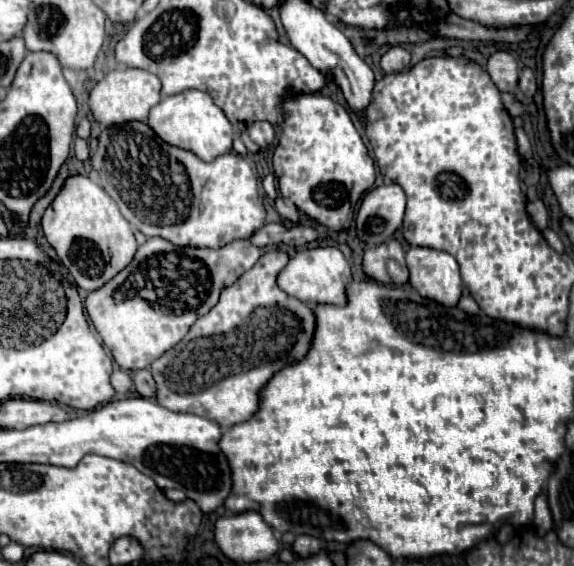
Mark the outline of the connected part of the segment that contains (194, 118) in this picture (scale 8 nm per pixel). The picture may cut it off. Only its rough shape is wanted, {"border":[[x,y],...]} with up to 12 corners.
{"border":[[204,91],[164,97],[148,123],[160,139],[214,161],[232,123]]}

